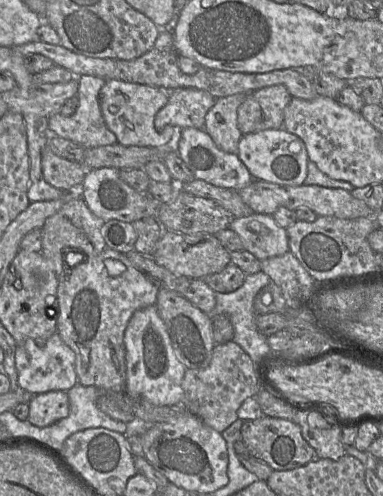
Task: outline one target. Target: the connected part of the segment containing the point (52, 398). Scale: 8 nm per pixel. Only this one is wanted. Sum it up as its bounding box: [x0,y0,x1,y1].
[28,391,70,427]

